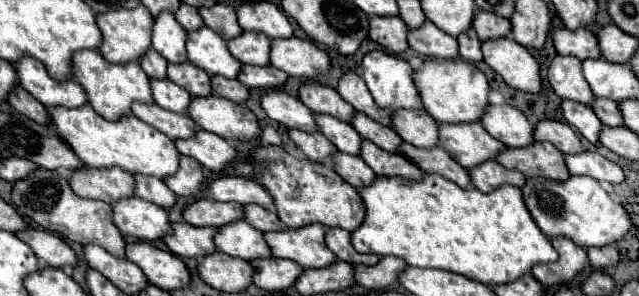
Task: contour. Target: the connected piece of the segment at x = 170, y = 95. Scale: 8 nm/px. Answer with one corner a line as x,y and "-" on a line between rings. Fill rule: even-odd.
168,78
150,80
150,88
152,88
152,98
158,106
178,112
178,114
186,114
192,96
184,88
172,84

